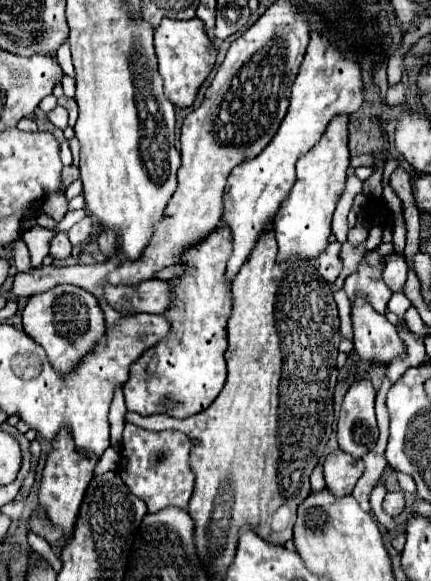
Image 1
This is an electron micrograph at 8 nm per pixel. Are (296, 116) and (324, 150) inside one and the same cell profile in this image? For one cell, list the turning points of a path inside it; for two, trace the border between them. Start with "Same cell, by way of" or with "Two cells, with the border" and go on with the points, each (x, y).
Two cells, with the border (278, 215), (278, 210), (288, 199), (290, 190), (292, 190), (294, 185), (296, 162), (318, 144), (328, 124), (335, 117), (341, 115), (348, 116)

